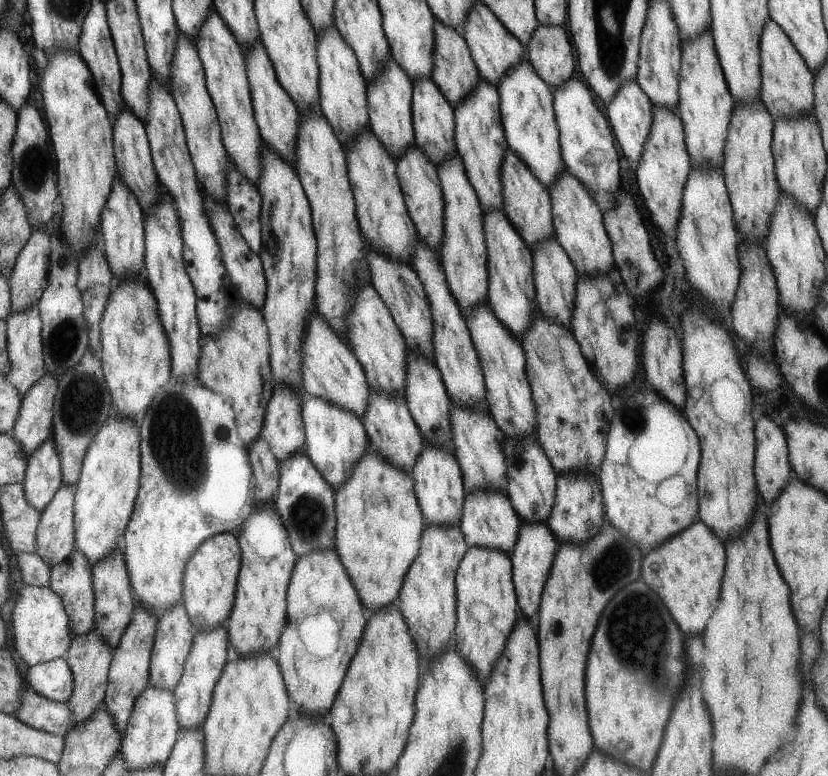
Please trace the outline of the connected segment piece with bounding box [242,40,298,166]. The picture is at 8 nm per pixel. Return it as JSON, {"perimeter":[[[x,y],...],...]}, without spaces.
{"perimeter":[[[257,40],[253,46],[249,46],[247,54],[242,54],[245,64],[245,76],[249,84],[249,98],[251,98],[251,108],[253,108],[253,118],[257,132],[261,134],[261,139],[267,142],[267,146],[275,148],[279,156],[293,166],[291,158],[295,152],[295,134],[297,134],[297,109],[289,95],[281,88],[277,75],[271,61],[263,48],[262,42]]]}

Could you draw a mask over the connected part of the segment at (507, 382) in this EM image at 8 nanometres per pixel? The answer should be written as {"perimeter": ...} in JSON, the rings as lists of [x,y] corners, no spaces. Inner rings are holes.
{"perimeter":[[[485,302],[473,306],[465,318],[465,326],[469,332],[481,374],[483,374],[483,384],[485,384],[485,402],[487,410],[497,422],[497,426],[513,436],[513,434],[535,434],[535,414],[533,414],[533,404],[529,398],[529,388],[525,382],[525,366],[523,366],[523,350],[517,338],[489,310],[489,305]]]}

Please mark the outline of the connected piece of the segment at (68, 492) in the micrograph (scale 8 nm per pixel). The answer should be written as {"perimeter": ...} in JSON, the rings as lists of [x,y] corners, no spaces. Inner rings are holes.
{"perimeter":[[[61,483],[40,516],[34,553],[49,568],[73,552],[73,496],[75,487]]]}

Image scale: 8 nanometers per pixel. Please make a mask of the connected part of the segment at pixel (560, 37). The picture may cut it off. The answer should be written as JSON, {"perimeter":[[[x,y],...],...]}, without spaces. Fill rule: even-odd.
{"perimeter":[[[538,24],[525,48],[529,64],[551,90],[573,75],[573,52],[563,27]]]}

